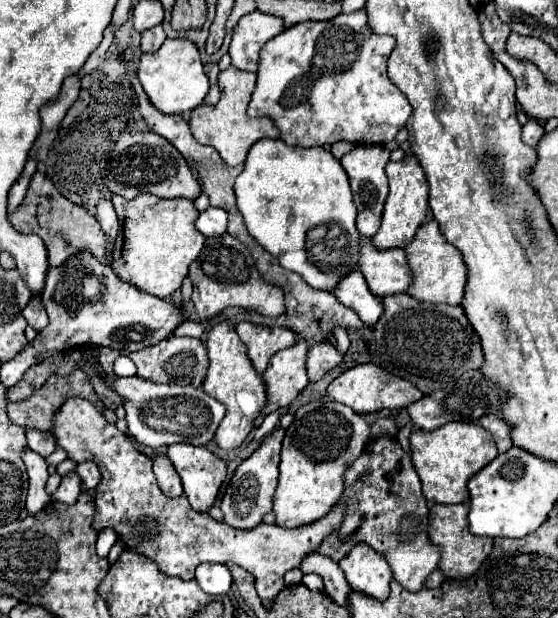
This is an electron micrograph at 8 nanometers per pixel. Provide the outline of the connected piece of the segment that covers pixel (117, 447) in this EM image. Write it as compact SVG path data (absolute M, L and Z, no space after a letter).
M71 397L67 399L53 415L53 437L57 441L57 445L61 449L67 451L69 459L73 461L93 461L99 465L101 469L101 483L97 485L97 495L95 495L95 519L93 525L97 531L101 531L103 527L115 527L115 531L119 533L119 539L127 543L127 547L139 549L145 557L149 557L151 561L155 561L159 565L159 569L167 575L175 575L181 579L193 579L195 567L199 563L237 563L243 569L247 569L253 577L255 577L255 587L261 599L269 599L273 601L275 595L283 589L283 575L289 569L299 567L301 559L305 555L309 555L311 551L315 551L323 539L327 535L333 535L339 531L343 517L347 513L347 501L339 501L325 517L313 521L311 525L303 525L303 527L295 527L295 529L285 529L279 525L267 525L261 523L259 527L251 529L251 531L241 531L241 529L231 529L227 523L219 523L215 521L211 515L207 513L199 513L195 511L185 495L179 497L167 497L161 493L161 489L157 487L157 479L153 475L151 469L151 459L147 455L143 455L141 451L135 449L135 445L131 443L131 439L121 433L115 425L107 423L107 419L101 415L101 411L89 403L87 399L81 397Z

